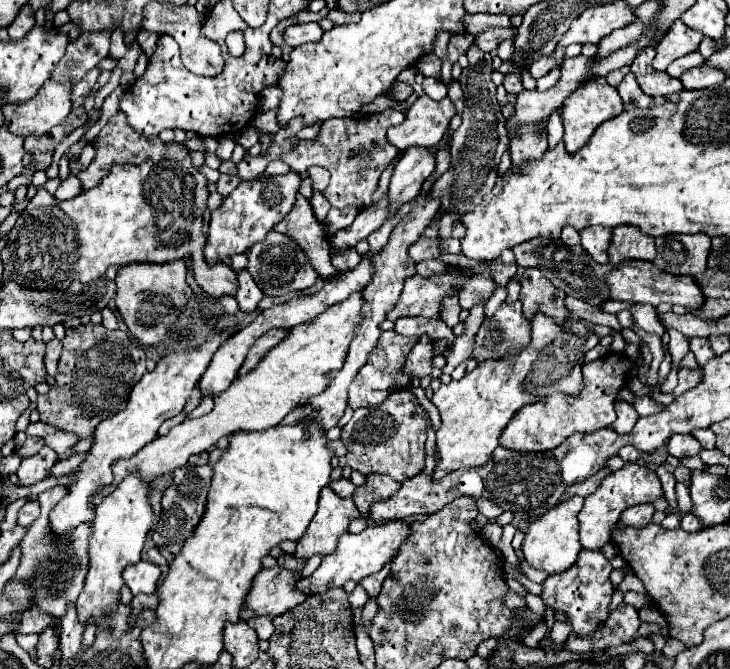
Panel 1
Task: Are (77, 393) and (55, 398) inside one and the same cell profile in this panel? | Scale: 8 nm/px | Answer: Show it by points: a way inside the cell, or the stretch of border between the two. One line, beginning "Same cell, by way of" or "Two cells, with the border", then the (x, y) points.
Same cell, by way of (68, 399)

